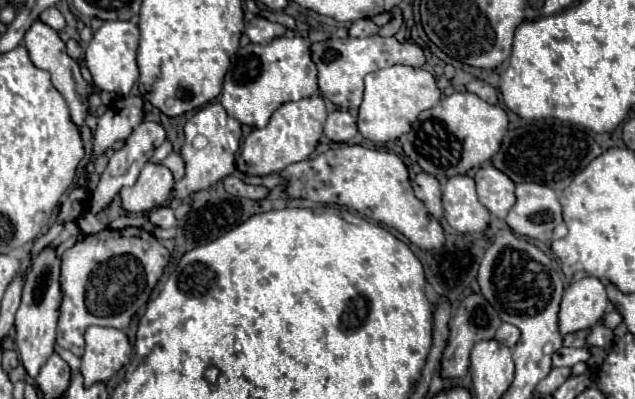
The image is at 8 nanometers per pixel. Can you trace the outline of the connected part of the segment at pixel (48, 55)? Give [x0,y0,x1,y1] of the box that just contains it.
[24,20,94,128]

